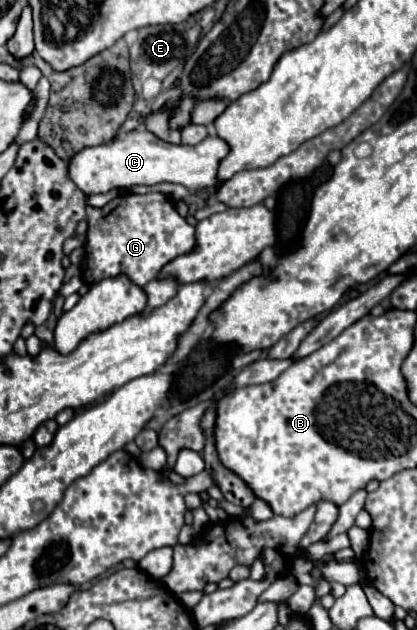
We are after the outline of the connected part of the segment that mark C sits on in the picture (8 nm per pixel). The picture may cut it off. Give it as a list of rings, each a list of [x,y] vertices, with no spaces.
[[[130,131],[124,139],[116,139],[108,145],[86,147],[70,157],[68,177],[86,195],[98,195],[108,191],[122,191],[132,185],[158,185],[158,183],[178,183],[188,189],[200,191],[204,187],[216,185],[218,161],[228,153],[228,145],[220,137],[206,137],[198,145],[172,145],[158,139],[150,131]]]

